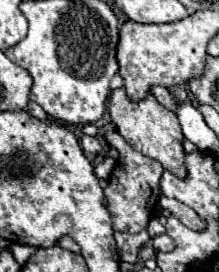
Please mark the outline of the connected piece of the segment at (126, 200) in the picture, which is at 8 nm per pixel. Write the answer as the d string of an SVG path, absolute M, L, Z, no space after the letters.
M108 131L106 141L108 141L108 145L116 147L120 153L118 163L108 179L108 187L104 189L104 195L108 199L108 211L112 217L112 225L118 231L140 233L142 229L148 227L152 211L160 199L160 193L162 193L160 191L160 175L162 175L164 167L156 159L150 159L150 157L138 153L136 149L132 149L118 131Z

